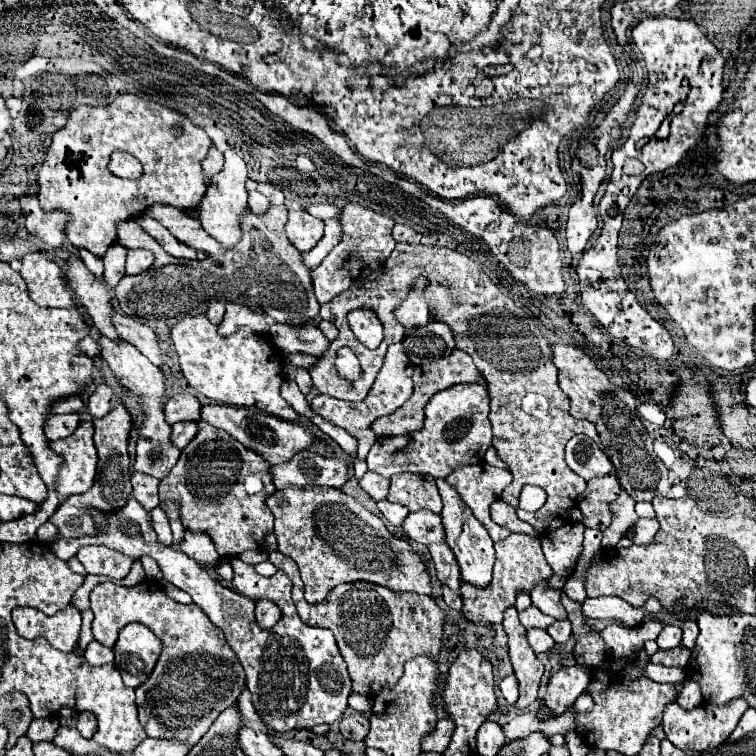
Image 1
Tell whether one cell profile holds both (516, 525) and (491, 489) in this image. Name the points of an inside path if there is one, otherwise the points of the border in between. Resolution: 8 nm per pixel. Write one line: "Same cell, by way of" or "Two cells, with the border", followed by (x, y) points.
Two cells, with the border (501, 499), (496, 500), (491, 505), (492, 520), (513, 533)

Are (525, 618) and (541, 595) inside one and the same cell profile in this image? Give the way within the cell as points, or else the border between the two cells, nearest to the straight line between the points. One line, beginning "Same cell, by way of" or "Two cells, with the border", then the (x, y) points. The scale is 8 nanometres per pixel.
Two cells, with the border (533, 603), (537, 606), (537, 609), (540, 609), (544, 614), (547, 614), (549, 617), (555, 618), (555, 620)

